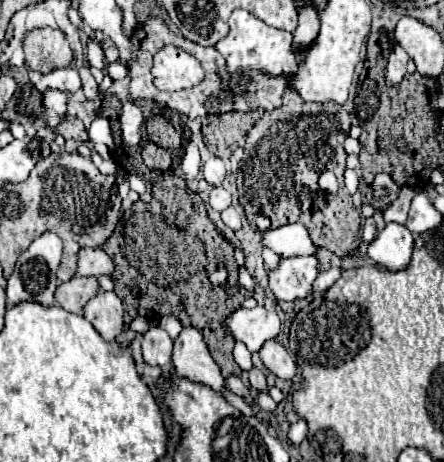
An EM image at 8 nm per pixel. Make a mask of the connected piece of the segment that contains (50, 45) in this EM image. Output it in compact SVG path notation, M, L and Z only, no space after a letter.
M32 29L22 43L26 65L32 71L50 73L72 61L72 49L60 29Z

